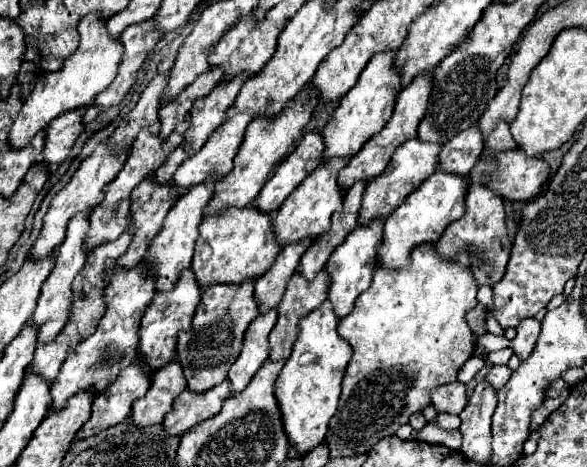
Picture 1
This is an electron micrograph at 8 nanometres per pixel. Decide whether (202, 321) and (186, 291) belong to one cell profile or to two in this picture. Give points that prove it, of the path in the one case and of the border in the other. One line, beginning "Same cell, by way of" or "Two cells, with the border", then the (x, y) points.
Two cells, with the border (176, 357), (176, 345), (178, 335), (182, 331), (189, 330), (189, 328), (191, 327), (192, 319), (195, 315), (195, 310), (199, 305), (203, 288)

